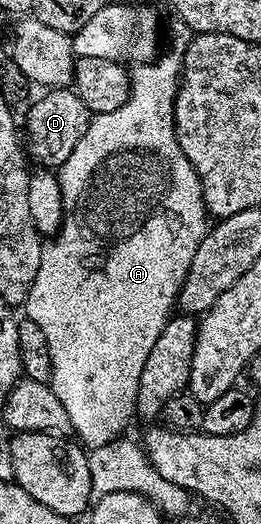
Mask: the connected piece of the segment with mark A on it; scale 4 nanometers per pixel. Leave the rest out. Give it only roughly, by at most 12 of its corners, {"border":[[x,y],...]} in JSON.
{"border":[[176,52],[56,172],[25,319],[90,450],[208,231]]}

